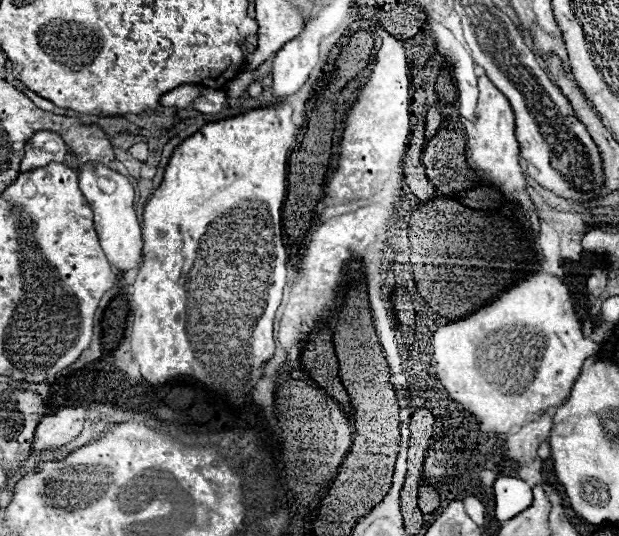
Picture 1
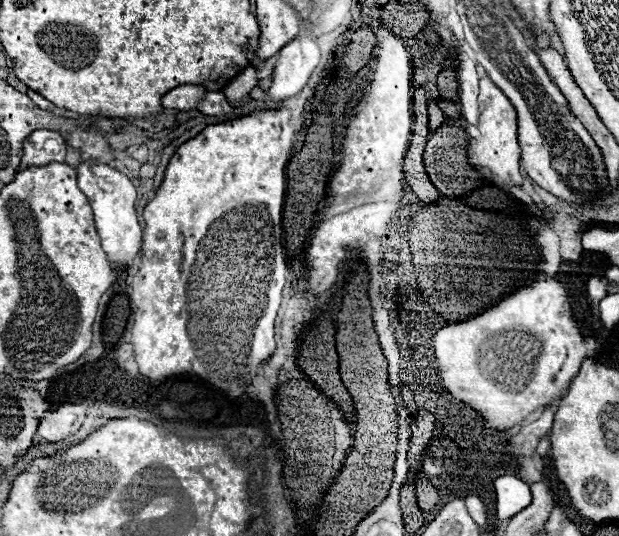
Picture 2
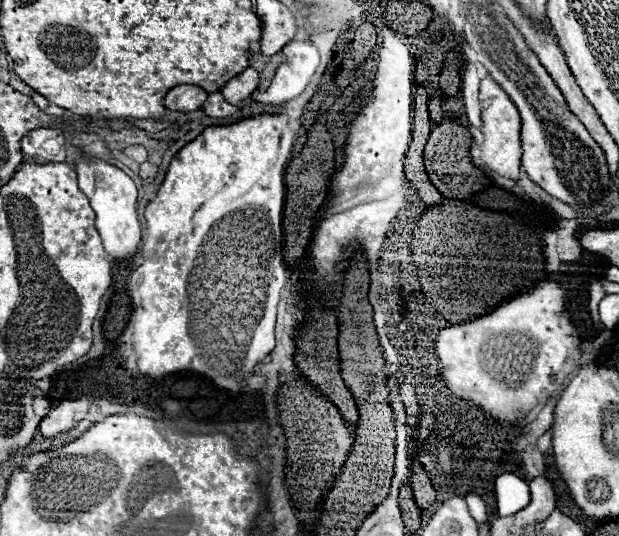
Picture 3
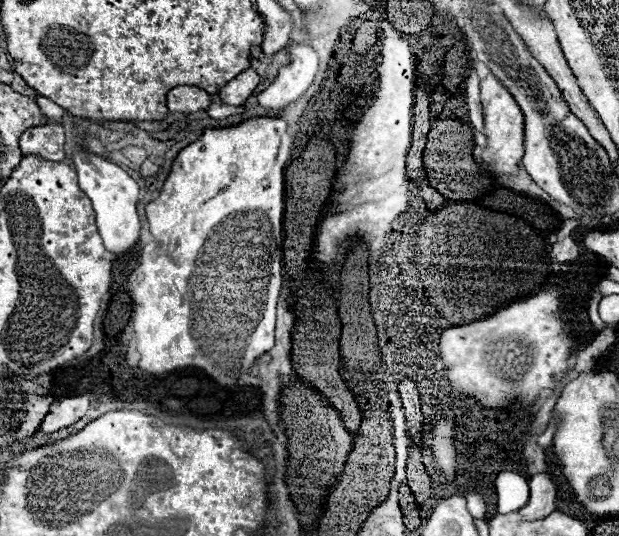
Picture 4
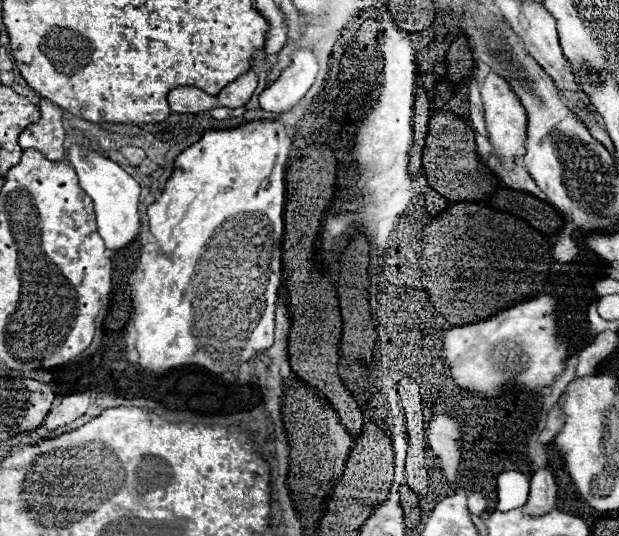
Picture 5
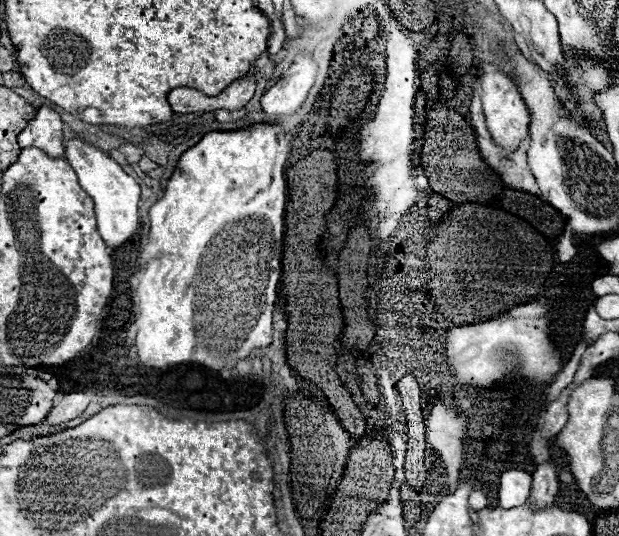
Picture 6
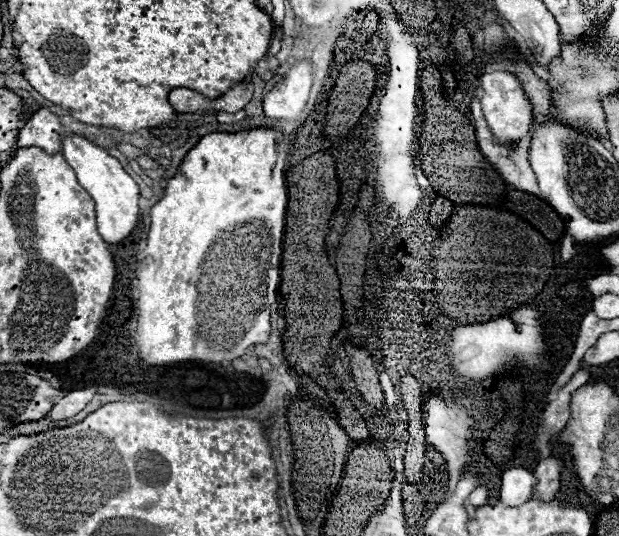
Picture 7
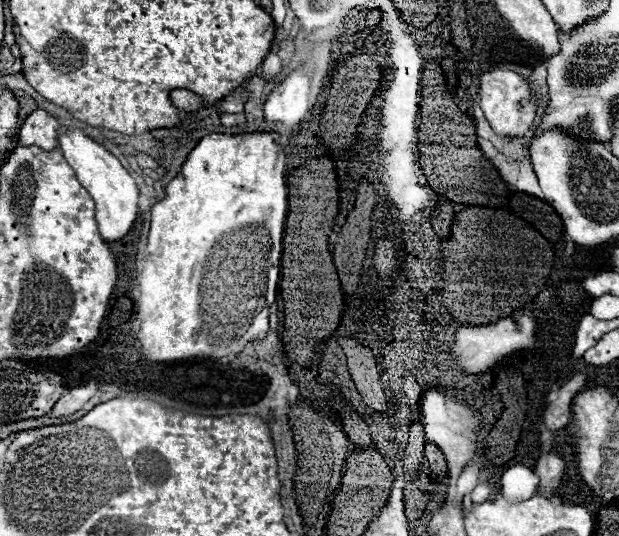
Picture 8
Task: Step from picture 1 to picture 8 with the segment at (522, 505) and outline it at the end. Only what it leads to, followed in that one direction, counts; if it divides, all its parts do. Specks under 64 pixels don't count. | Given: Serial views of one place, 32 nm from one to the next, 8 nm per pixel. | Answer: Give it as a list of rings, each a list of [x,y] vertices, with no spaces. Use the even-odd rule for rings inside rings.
[[[514,464],[502,474],[502,494],[508,500],[526,500],[536,494],[538,488],[538,474],[524,466]]]

